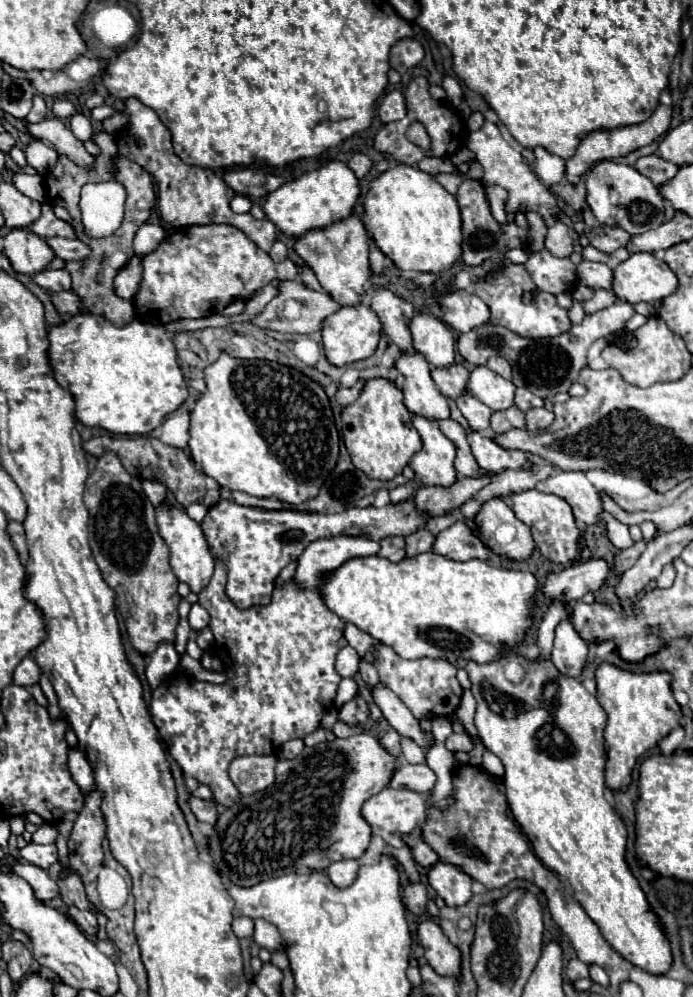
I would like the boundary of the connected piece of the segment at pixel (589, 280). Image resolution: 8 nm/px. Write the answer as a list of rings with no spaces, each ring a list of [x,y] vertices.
[[[583,260],[579,266],[577,266],[577,278],[579,282],[583,282],[585,286],[589,288],[611,288],[611,282],[613,282],[613,272],[607,264],[601,264],[601,262],[587,262]]]

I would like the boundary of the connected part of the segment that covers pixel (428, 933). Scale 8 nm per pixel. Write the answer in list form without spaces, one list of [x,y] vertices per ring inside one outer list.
[[[423,920],[417,924],[417,938],[425,948],[427,962],[433,970],[441,976],[455,976],[459,978],[461,972],[461,954],[457,946],[449,942],[449,938],[441,932],[439,924],[433,920]]]

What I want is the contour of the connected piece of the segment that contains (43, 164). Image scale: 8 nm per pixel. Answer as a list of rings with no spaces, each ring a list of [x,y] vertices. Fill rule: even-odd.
[[[33,140],[27,150],[25,150],[25,156],[27,156],[27,164],[33,166],[39,174],[47,174],[55,168],[55,162],[59,158],[59,154],[55,150],[51,150],[49,146],[45,146],[41,140]]]

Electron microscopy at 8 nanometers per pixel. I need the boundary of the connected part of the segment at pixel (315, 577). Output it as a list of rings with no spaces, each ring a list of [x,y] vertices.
[[[331,536],[311,542],[299,558],[295,582],[305,588],[317,588],[321,576],[339,568],[345,560],[371,556],[379,552],[379,542],[369,536]]]

